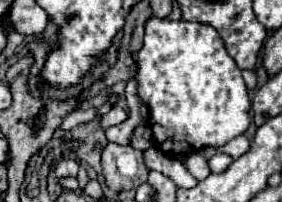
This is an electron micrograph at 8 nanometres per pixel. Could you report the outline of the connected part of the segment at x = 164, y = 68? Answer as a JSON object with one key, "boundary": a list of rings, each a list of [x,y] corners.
{"boundary":[[[151,18],[145,26],[143,48],[135,58],[139,62],[139,96],[149,108],[149,124],[159,150],[171,156],[183,156],[205,146],[223,146],[223,142],[229,142],[249,128],[251,102],[241,78],[241,70],[235,66],[235,60],[227,54],[221,36],[211,26],[183,20],[173,22],[167,18]]]}

